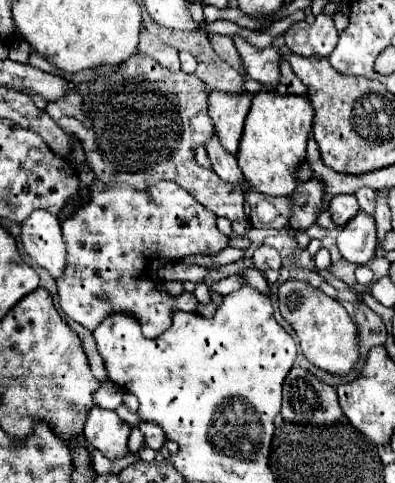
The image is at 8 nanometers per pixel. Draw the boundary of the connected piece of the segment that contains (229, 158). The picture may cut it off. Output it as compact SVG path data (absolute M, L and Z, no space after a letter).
M216 137L212 141L208 141L204 147L206 147L208 157L212 161L212 169L222 177L222 181L228 181L228 185L232 185L232 187L240 189L242 193L246 193L248 185L244 183L244 177L242 177L242 171L238 169L236 157L226 153Z

